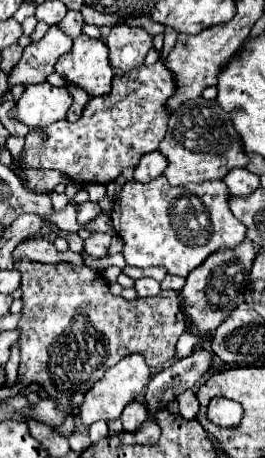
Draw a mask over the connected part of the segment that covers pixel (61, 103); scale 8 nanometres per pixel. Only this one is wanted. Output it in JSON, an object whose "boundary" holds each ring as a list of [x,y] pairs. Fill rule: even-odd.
{"boundary":[[[50,83],[30,85],[18,101],[18,121],[30,127],[48,127],[60,119],[72,105],[72,95],[68,87],[54,87]]]}

